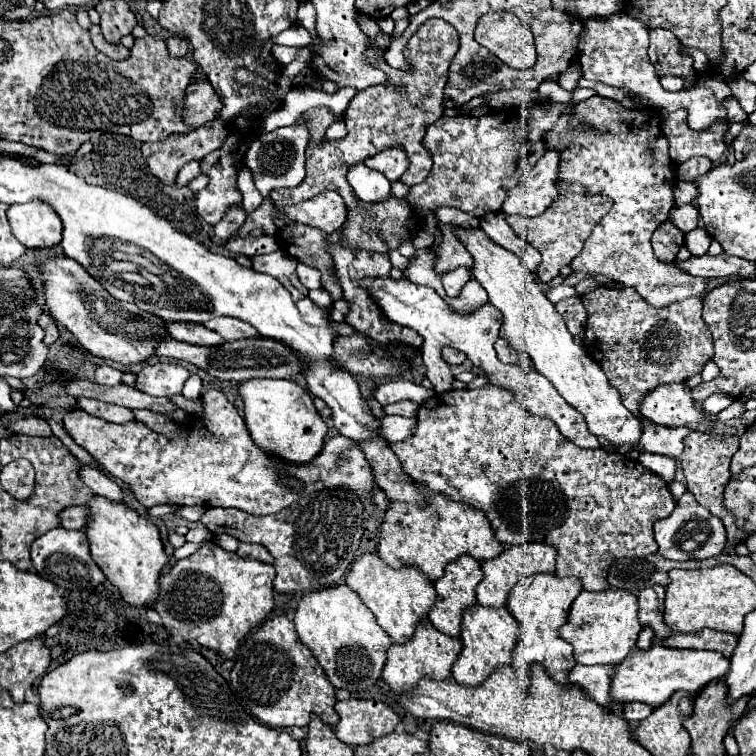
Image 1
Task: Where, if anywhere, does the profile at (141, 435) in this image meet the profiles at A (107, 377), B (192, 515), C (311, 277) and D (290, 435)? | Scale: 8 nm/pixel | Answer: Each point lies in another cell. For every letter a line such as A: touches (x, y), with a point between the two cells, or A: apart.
A: apart
B: touches (192, 506)
C: apart
D: touches (275, 455)

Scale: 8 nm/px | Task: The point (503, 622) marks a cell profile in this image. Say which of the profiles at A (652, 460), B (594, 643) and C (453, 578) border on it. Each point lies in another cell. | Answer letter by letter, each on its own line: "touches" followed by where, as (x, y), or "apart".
A: apart
B: apart
C: touches (462, 618)

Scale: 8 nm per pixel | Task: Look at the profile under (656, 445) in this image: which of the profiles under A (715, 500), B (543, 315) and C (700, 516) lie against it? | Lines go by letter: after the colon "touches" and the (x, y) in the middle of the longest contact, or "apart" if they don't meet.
A: touches (683, 444)
B: touches (641, 434)
C: apart

